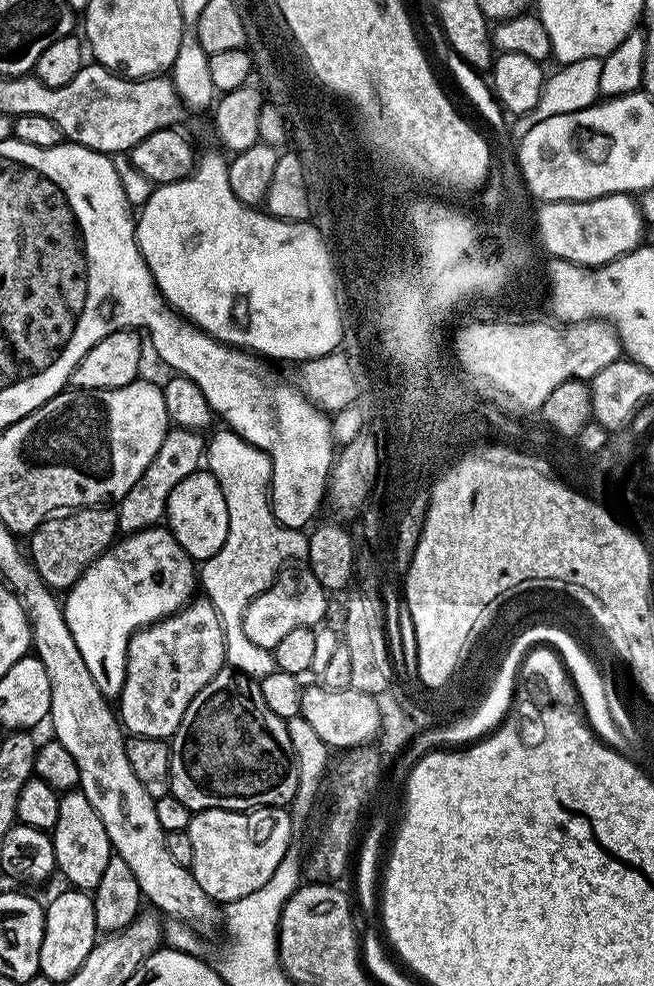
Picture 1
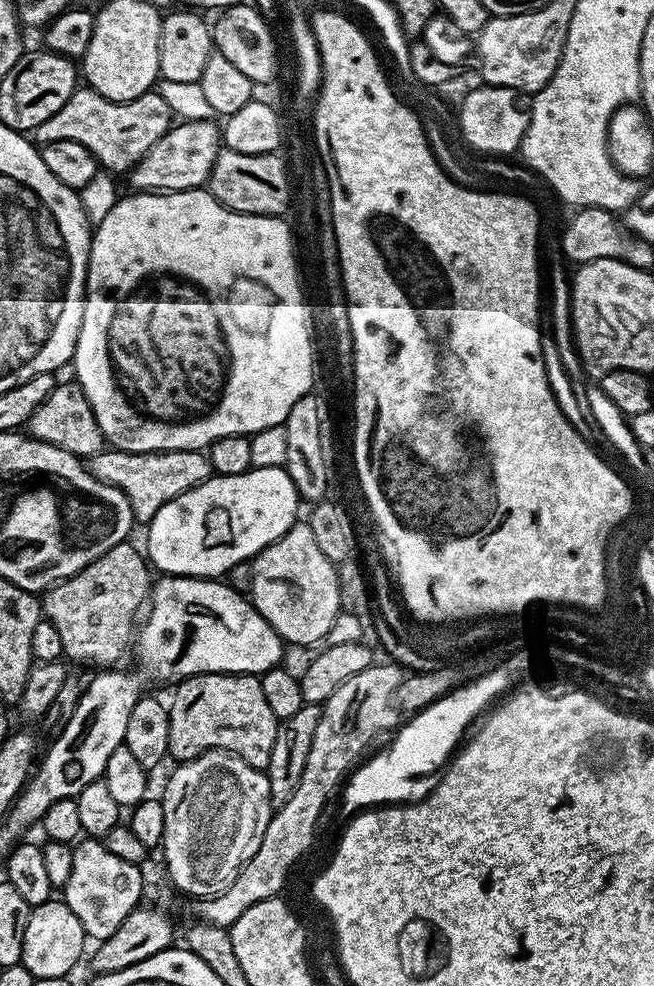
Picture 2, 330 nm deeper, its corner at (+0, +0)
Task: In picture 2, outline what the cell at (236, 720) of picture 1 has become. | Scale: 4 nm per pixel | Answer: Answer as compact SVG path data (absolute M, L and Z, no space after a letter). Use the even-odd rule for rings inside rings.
M204 672L179 681L175 688L168 710L168 756L174 758L173 761L193 760L203 752L215 750L233 752L250 766L267 769L278 721L262 695L259 675Z

